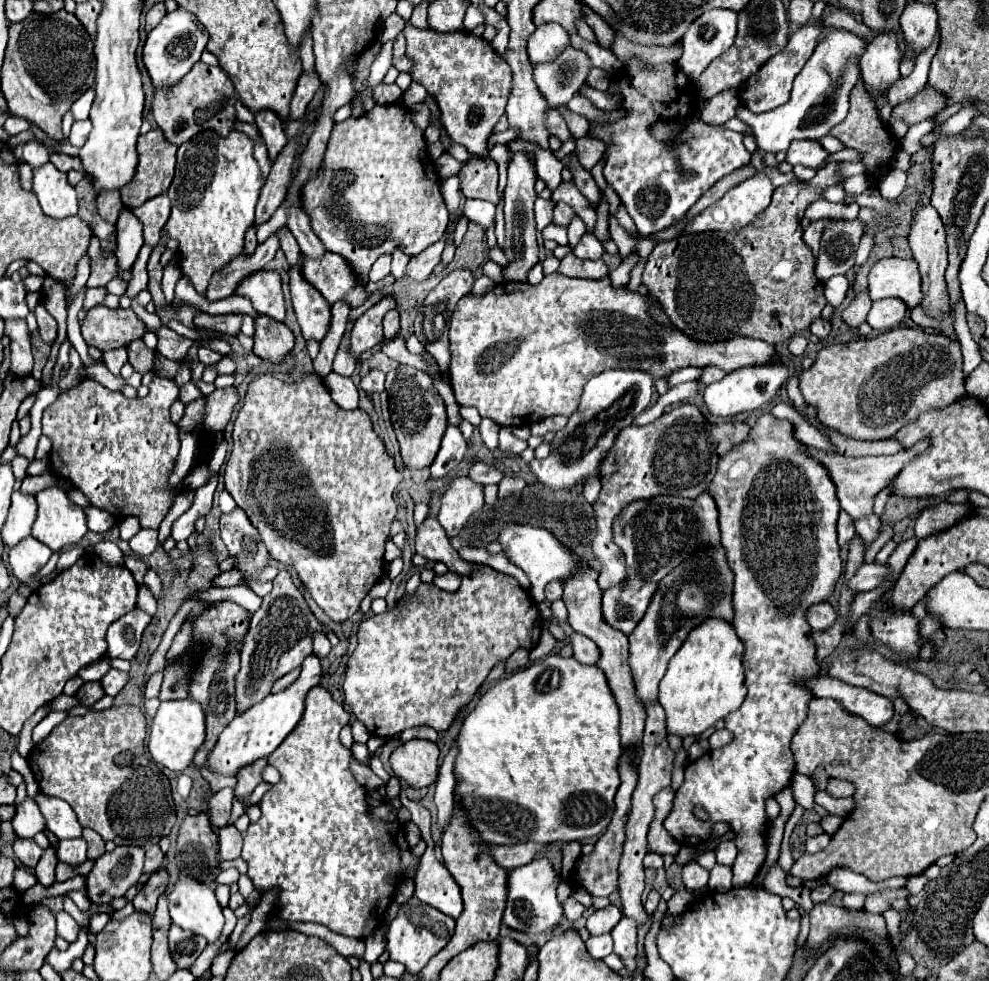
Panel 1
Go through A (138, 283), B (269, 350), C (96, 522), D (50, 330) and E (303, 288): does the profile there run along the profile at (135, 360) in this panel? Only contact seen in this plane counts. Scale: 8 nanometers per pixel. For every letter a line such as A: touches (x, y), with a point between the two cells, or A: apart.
A: apart
B: apart
C: apart
D: apart
E: apart

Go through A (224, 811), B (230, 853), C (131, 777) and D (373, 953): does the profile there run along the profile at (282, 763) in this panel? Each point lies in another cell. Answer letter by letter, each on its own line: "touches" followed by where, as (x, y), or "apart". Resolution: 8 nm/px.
A: apart
B: touches (242, 844)
C: apart
D: touches (374, 930)

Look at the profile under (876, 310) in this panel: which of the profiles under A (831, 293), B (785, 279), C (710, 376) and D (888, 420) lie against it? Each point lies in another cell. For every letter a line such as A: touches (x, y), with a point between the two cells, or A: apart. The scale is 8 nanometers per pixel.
A: apart
B: apart
C: apart
D: touches (891, 329)

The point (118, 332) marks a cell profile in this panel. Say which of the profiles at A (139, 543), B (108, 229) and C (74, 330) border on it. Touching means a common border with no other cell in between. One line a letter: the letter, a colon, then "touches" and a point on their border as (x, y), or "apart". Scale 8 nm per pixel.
A: apart
B: apart
C: touches (82, 335)

